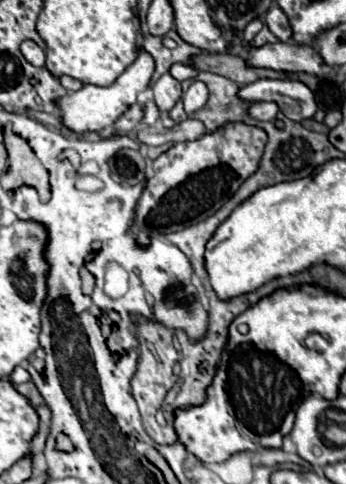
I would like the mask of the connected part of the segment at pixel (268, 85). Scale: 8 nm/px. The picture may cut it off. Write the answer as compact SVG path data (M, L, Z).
M260 79L238 89L238 97L256 103L256 101L274 101L280 111L294 121L304 121L314 117L314 95L300 81L278 81L278 79Z

